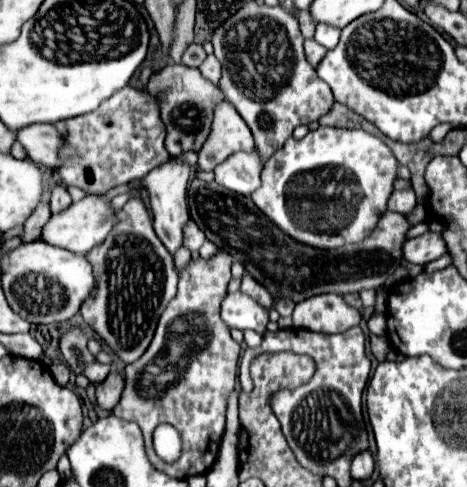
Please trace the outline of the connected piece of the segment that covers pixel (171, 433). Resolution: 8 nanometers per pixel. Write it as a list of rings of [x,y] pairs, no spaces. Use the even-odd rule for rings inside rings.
[[[160,424],[154,430],[154,450],[164,462],[168,462],[168,464],[176,462],[182,454],[180,432],[170,424]]]

